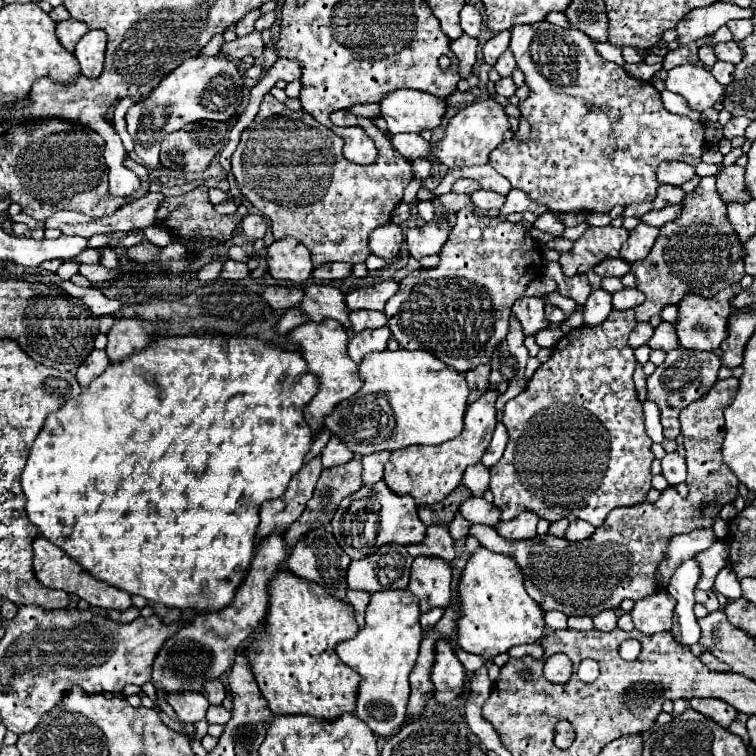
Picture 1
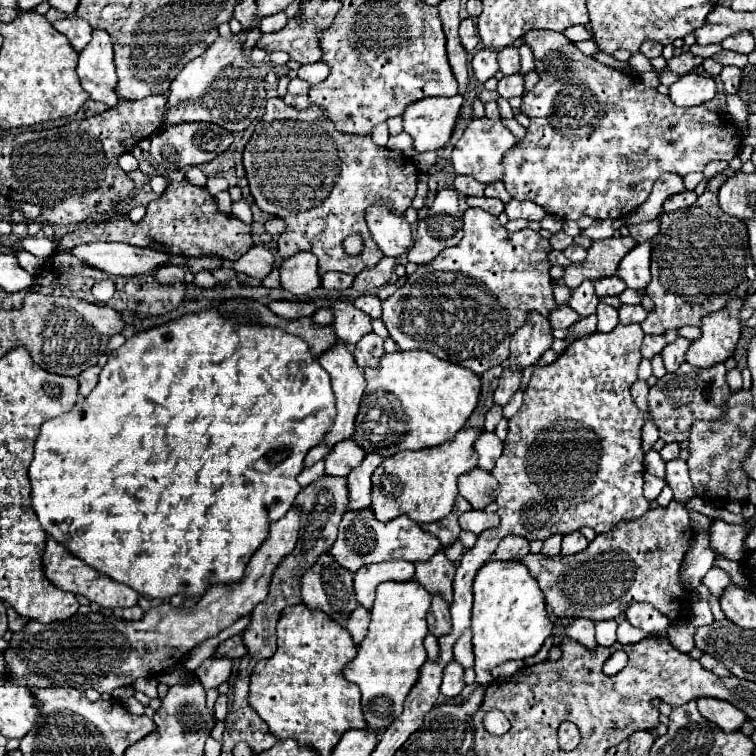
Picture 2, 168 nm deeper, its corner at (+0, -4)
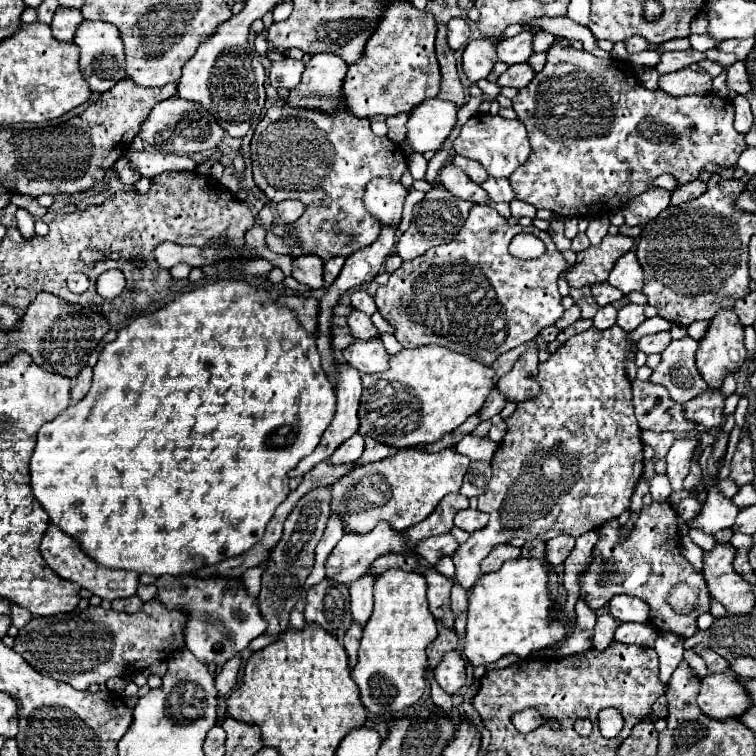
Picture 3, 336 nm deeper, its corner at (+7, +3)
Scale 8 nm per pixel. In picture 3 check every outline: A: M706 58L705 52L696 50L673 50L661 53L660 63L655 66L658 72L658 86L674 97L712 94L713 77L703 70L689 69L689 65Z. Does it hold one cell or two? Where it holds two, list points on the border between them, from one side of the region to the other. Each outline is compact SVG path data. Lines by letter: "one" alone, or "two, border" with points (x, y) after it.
A: two, border (687, 67), (685, 66), (660, 75)

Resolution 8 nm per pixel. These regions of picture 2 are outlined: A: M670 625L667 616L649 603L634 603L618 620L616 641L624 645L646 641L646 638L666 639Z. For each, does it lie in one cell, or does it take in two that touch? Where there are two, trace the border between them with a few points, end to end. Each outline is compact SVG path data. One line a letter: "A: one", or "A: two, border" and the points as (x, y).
A: two, border (623, 618), (634, 627), (639, 627), (645, 631), (665, 631)

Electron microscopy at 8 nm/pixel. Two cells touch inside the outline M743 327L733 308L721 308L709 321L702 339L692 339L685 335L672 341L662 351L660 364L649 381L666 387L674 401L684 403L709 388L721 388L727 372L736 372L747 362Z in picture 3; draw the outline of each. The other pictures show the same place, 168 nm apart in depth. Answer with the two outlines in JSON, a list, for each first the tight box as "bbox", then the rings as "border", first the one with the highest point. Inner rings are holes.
[{"bbox":[695,308,747,388],"border":[[[721,308],[709,321],[704,337],[698,340],[695,364],[709,388],[721,388],[725,374],[739,371],[740,367],[747,362],[743,327],[733,308]]]},{"bbox":[649,335,709,403],"border":[[[685,335],[662,351],[660,364],[649,381],[666,387],[674,401],[684,403],[709,389],[695,364],[698,340]]]}]

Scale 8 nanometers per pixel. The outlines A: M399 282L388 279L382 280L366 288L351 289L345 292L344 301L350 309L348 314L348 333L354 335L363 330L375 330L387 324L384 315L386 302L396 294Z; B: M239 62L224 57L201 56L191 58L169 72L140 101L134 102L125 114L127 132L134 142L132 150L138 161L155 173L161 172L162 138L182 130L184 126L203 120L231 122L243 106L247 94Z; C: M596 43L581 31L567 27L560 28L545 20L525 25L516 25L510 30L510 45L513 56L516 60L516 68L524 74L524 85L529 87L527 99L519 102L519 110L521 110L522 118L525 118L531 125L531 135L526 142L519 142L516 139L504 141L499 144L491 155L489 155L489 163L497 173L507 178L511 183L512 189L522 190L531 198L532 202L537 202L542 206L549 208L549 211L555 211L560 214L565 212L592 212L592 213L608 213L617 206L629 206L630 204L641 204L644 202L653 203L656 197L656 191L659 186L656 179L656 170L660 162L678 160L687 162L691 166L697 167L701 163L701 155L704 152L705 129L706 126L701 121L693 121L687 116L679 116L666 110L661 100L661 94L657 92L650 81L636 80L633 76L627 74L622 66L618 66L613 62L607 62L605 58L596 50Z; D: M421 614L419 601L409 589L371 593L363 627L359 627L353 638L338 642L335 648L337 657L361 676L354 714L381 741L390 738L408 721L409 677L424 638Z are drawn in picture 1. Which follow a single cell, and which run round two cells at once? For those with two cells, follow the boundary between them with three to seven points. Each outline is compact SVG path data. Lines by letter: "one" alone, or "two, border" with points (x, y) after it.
A: two, border (350, 311), (363, 308), (383, 311)
B: one
C: one
D: one

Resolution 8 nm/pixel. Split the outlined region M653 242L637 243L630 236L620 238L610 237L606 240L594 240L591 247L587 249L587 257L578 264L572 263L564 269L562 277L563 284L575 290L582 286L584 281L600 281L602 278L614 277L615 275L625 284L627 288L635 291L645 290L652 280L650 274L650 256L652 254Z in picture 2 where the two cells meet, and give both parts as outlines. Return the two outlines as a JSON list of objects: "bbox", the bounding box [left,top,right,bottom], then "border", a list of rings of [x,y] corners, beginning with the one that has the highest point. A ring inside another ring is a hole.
[{"bbox":[563,236,637,290],"border":[[[630,236],[610,237],[606,240],[594,240],[587,249],[587,257],[578,264],[572,263],[564,269],[563,284],[575,290],[584,281],[600,281],[614,277],[623,257],[637,246],[637,241]]]},{"bbox":[616,242,653,291],"border":[[[653,242],[637,243],[619,263],[616,276],[621,278],[627,288],[635,291],[645,290],[652,280],[650,274],[650,256]]]}]

